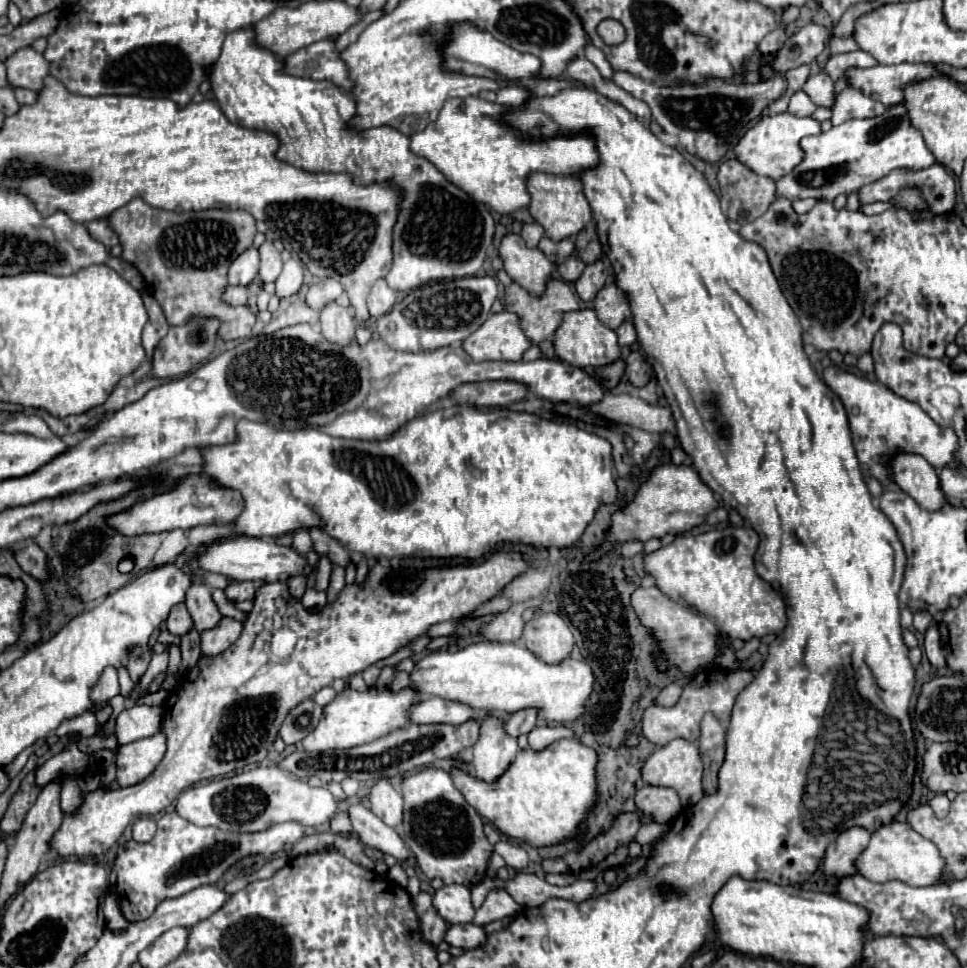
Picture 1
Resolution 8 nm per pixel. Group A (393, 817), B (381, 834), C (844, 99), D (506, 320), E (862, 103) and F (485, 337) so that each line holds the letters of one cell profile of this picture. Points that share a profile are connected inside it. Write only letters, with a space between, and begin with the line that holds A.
A
B
C E
D F

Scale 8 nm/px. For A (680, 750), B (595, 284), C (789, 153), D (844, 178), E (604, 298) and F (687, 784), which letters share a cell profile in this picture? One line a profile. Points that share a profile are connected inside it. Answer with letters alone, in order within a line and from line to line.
A F
B
C
D
E

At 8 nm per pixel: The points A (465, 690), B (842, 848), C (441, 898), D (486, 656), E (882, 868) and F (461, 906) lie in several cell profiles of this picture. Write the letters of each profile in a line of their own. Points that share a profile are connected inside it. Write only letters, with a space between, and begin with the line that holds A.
A D
B
C F
E

